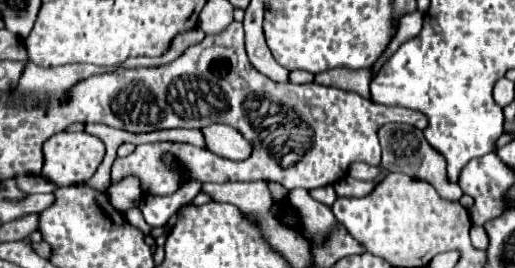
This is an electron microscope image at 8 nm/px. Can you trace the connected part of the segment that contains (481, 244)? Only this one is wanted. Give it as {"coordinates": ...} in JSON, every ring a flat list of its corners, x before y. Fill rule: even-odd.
{"coordinates":[[472,226,472,228,470,229,470,238,472,246,474,246,474,248,486,250,486,246,488,246,488,236,486,236,484,228,479,226]]}

